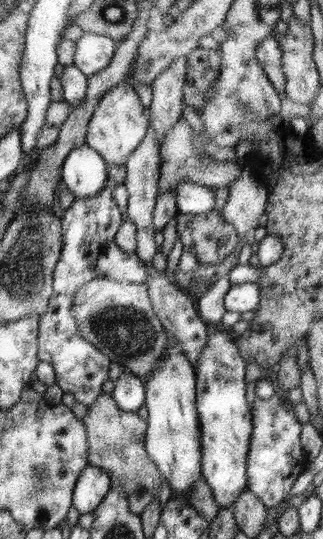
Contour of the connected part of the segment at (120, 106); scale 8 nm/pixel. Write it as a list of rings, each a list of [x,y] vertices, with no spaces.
[[[120,82],[106,92],[92,113],[87,126],[86,142],[90,148],[103,156],[108,164],[126,164],[131,154],[139,147],[150,130],[150,116],[136,90],[128,82]]]

